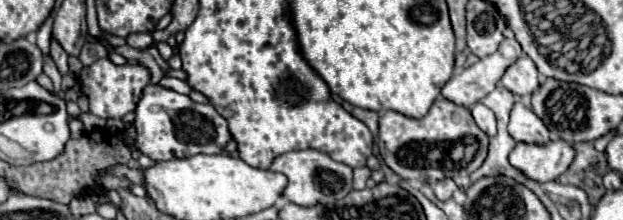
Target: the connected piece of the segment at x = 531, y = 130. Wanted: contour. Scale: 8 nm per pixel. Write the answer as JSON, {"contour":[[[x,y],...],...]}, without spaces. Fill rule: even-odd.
{"contour":[[[516,103],[510,113],[508,133],[516,143],[534,143],[534,145],[546,145],[550,143],[550,131],[546,125],[538,119],[538,115],[524,107],[522,103]]]}

